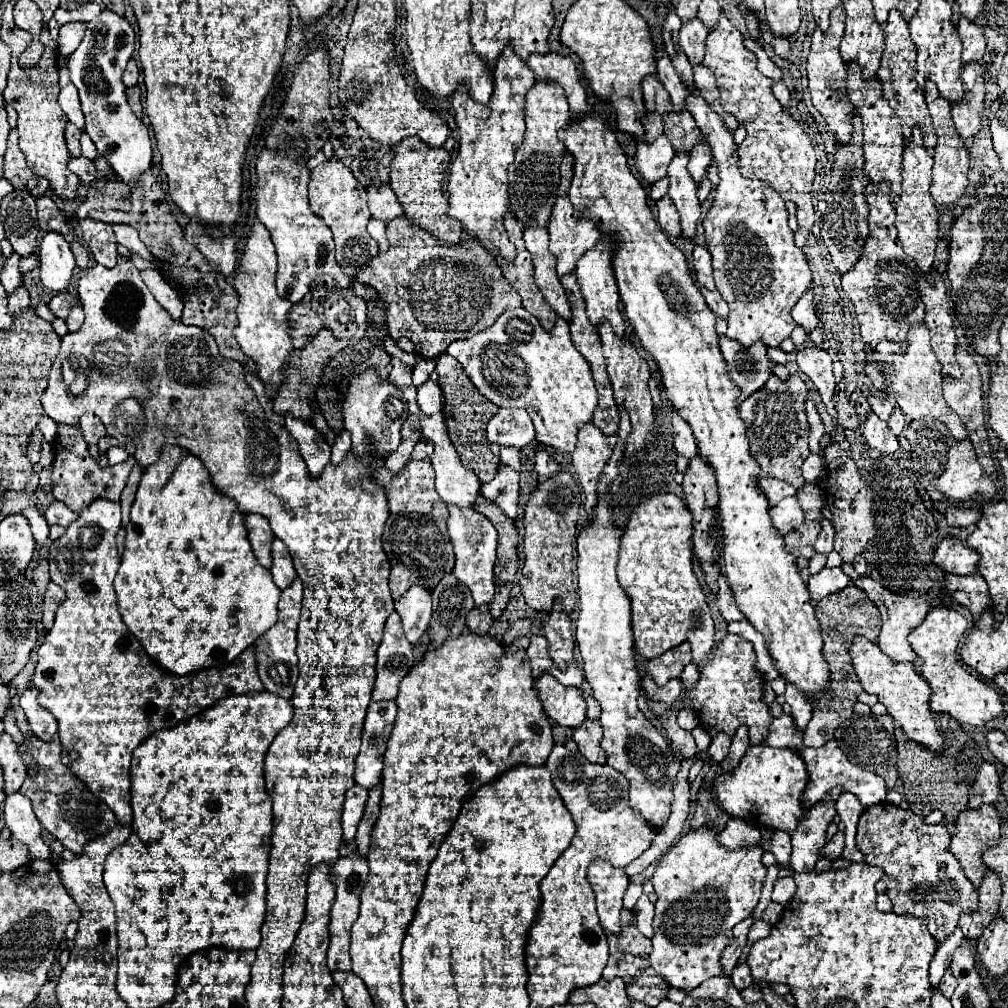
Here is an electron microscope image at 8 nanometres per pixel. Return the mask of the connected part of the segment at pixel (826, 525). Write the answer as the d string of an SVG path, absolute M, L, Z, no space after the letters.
M821 519L821 531L819 531L819 535L817 535L817 541L815 541L815 551L817 553L831 553L833 551L833 535L835 535L835 529L833 529L833 525L831 525L831 521L829 519Z

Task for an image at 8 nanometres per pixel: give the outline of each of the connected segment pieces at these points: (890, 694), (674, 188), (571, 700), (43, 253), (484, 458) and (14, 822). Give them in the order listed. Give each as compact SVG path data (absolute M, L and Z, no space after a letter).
M857 637L853 639L849 647L851 655L851 665L859 677L859 683L867 693L875 693L879 701L887 707L887 713L901 725L901 729L907 733L909 739L925 745L931 751L941 751L943 739L937 731L933 713L929 709L929 697L931 697L931 687L927 685L925 679L915 671L913 663L897 663L889 655L885 655L877 643L869 641L867 637Z
M677 153L675 159L669 165L669 197L679 213L681 229L685 239L693 239L697 233L697 221L701 215L699 199L697 199L697 185L693 185L693 177L689 177L689 171L685 169L687 153Z
M543 673L535 679L533 687L539 693L545 713L563 727L579 727L585 721L585 701L579 687L561 685L553 675Z
M47 233L39 249L41 283L51 291L67 291L75 267L69 243L59 233Z
M443 353L437 359L437 373L439 373L439 387L443 389L443 399L445 399L443 415L449 429L449 437L453 445L457 447L459 457L463 459L463 465L467 469L473 469L479 475L481 483L487 483L499 471L499 449L495 443L489 443L487 433L485 433L489 419L497 413L497 407L479 395L475 385L463 373L459 361L449 357L447 353Z
M11 793L5 799L5 819L11 829L11 837L29 847L29 857L49 859L51 851L41 839L41 825L31 809L29 799L23 793Z

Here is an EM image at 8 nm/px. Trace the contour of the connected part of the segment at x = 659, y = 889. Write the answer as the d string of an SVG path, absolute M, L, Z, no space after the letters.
M701 827L683 835L657 863L651 883L659 901L655 903L655 921L653 921L653 951L651 951L651 967L675 989L691 991L699 987L705 979L721 975L719 957L723 949L729 945L731 929L735 923L749 917L759 903L763 881L767 875L767 867L763 865L763 849L757 845L743 849L727 849L717 841L719 829Z

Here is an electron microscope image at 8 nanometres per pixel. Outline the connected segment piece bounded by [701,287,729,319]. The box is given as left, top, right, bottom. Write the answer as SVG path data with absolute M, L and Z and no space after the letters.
M701 287L701 295L705 297L705 303L709 305L709 309L711 309L715 315L727 319L727 315L729 315L729 307L727 307L725 299L721 297L721 293L711 293L709 289Z

